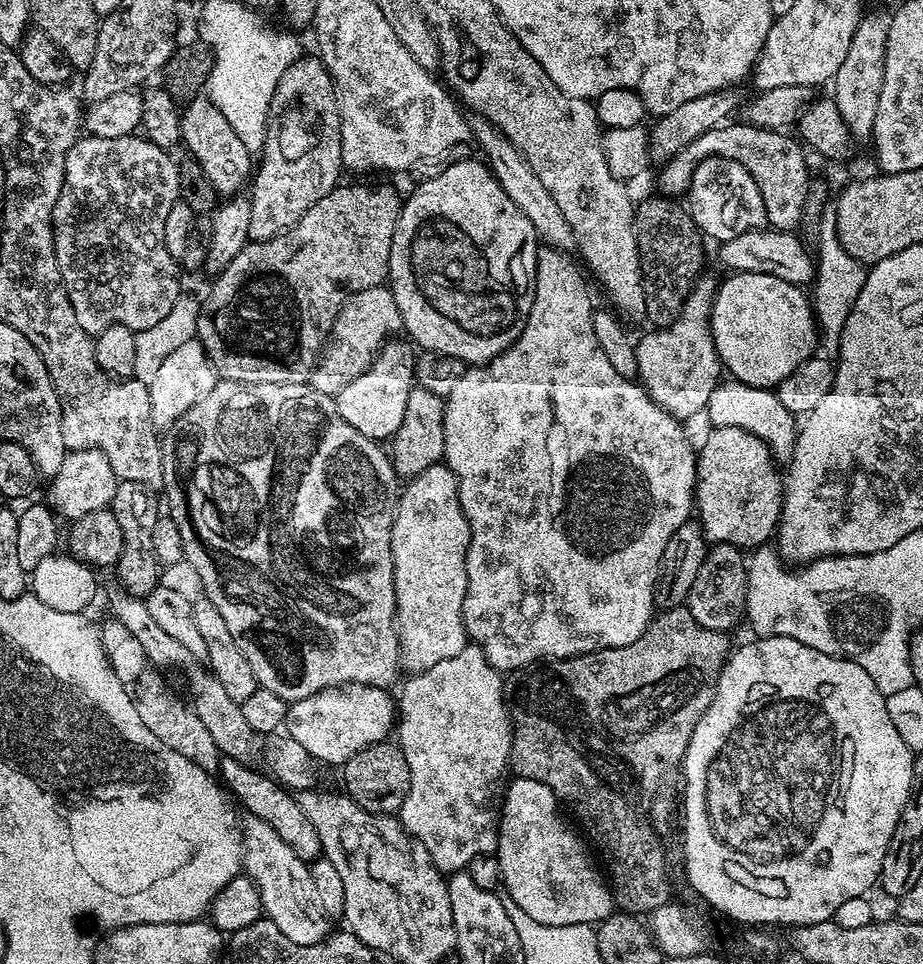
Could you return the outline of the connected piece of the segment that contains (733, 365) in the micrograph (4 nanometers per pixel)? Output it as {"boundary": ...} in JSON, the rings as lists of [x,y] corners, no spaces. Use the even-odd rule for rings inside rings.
{"boundary":[[[732,272],[719,281],[716,297],[712,303],[712,333],[714,344],[720,355],[721,365],[733,380],[740,380],[755,388],[775,389],[782,378],[790,378],[802,362],[806,362],[817,351],[818,323],[813,301],[803,287],[770,274]]]}

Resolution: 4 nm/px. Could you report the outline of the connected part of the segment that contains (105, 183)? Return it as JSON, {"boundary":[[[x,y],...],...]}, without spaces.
{"boundary":[[[140,134],[123,136],[122,138],[98,138],[97,136],[85,135],[77,139],[72,149],[66,154],[66,166],[64,167],[64,181],[62,190],[58,194],[58,202],[52,211],[52,237],[54,238],[54,250],[56,261],[62,274],[64,289],[68,292],[70,306],[74,306],[74,314],[78,318],[78,326],[95,338],[108,327],[115,324],[128,327],[130,331],[137,333],[150,329],[157,325],[170,313],[174,302],[182,293],[180,276],[176,273],[178,261],[168,253],[164,245],[162,229],[166,227],[166,214],[170,214],[170,206],[174,206],[180,200],[180,170],[177,161],[171,160],[169,153],[163,148],[154,146],[147,138]]]}

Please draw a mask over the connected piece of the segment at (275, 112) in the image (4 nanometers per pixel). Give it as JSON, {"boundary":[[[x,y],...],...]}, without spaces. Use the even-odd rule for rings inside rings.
{"boundary":[[[305,55],[296,60],[282,74],[278,90],[270,102],[268,129],[264,139],[264,150],[259,153],[258,167],[250,180],[250,223],[247,231],[249,241],[268,241],[287,228],[293,228],[314,202],[326,198],[342,173],[342,134],[340,115],[336,101],[336,87],[326,70],[326,66],[315,55]]]}

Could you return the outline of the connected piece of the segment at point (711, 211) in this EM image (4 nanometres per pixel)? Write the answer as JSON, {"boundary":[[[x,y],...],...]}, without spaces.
{"boundary":[[[706,156],[696,163],[686,193],[686,207],[701,233],[708,238],[713,236],[716,242],[738,238],[738,234],[746,234],[768,224],[758,182],[750,178],[750,170],[746,170],[746,166],[725,156]]]}

